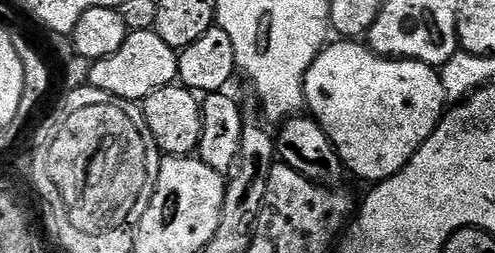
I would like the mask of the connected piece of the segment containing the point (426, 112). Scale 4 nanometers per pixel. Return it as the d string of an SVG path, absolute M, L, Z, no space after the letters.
M350 38L337 42L339 44L327 43L308 70L304 82L306 108L334 143L347 173L355 172L360 179L369 182L387 180L410 161L420 146L424 146L447 111L448 101L439 69L419 60L379 56L365 43Z

